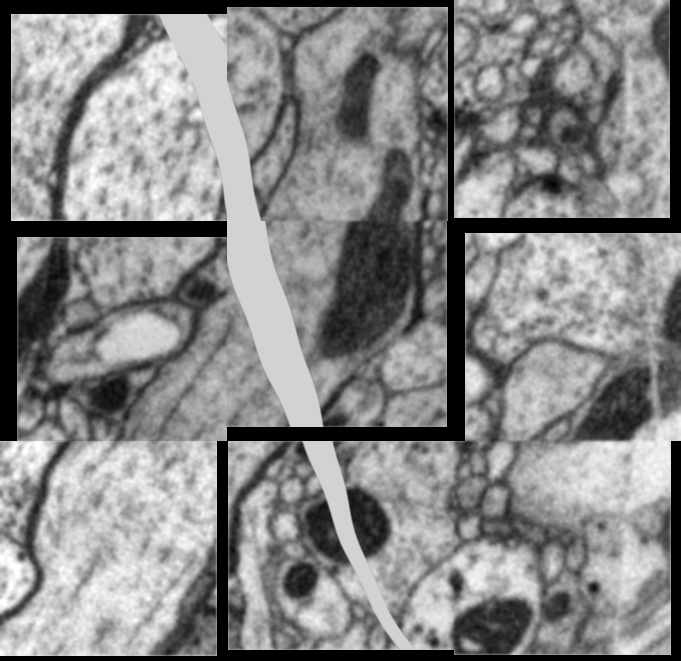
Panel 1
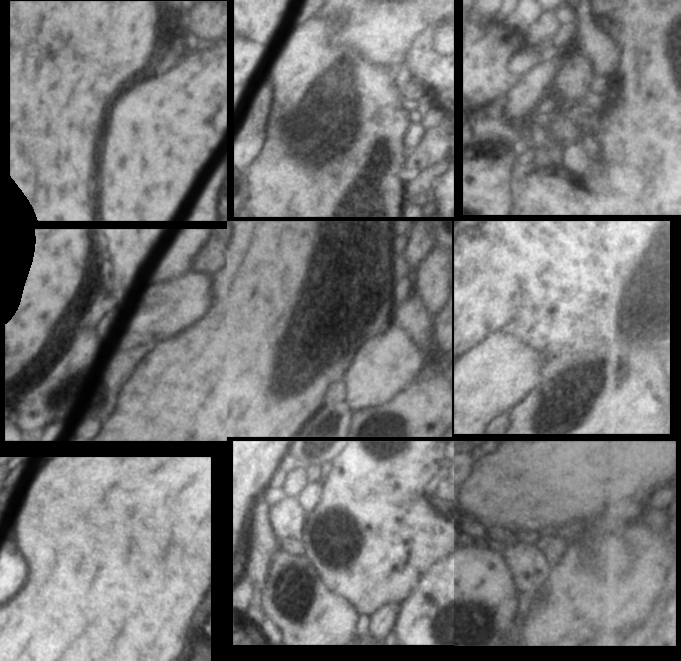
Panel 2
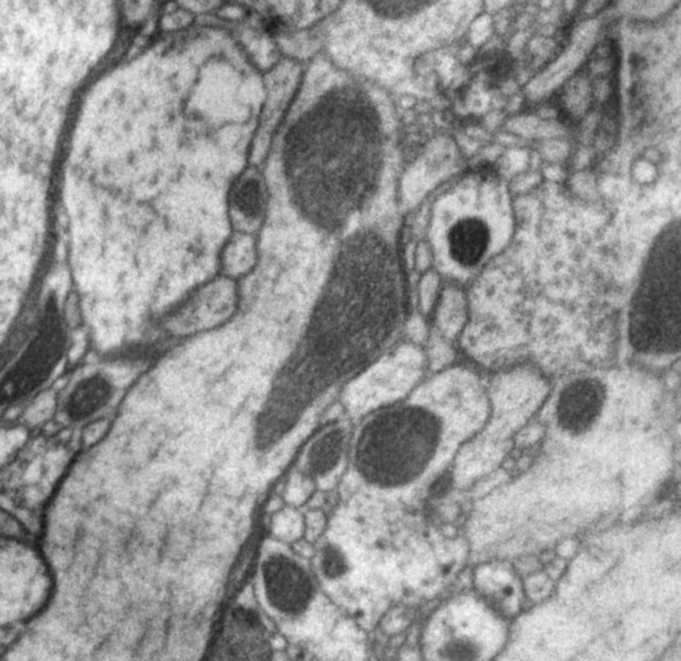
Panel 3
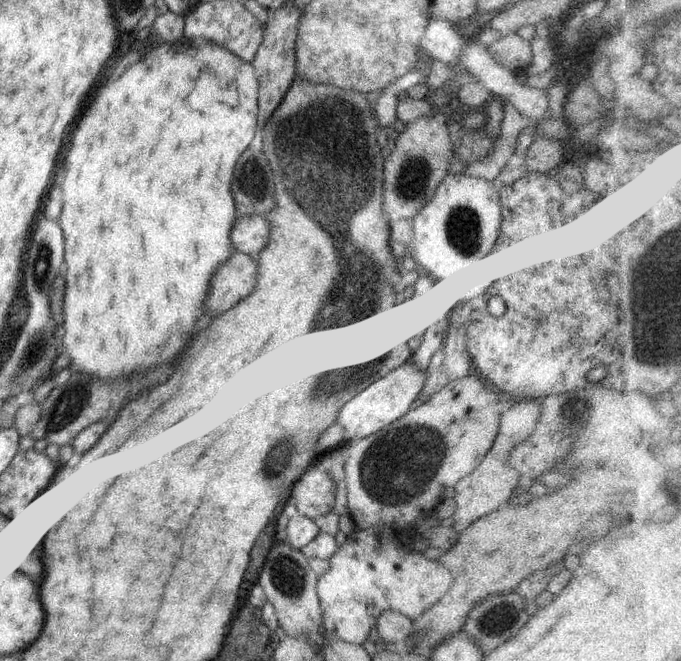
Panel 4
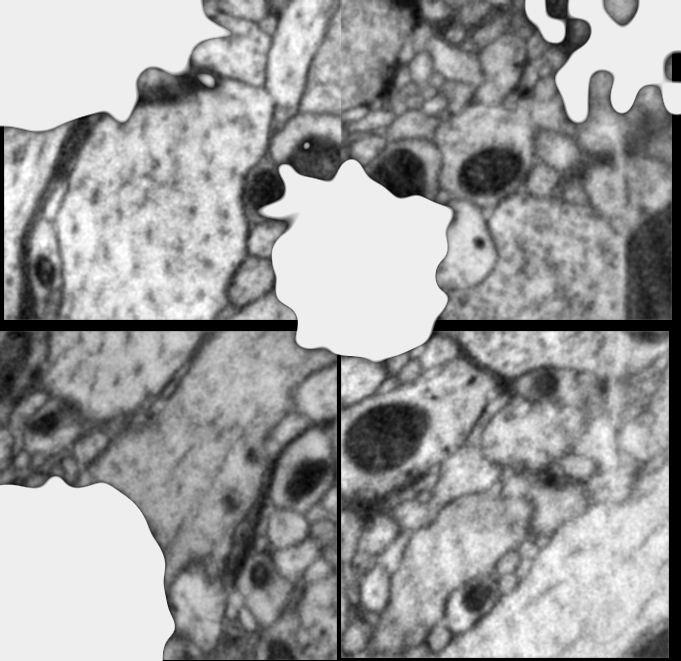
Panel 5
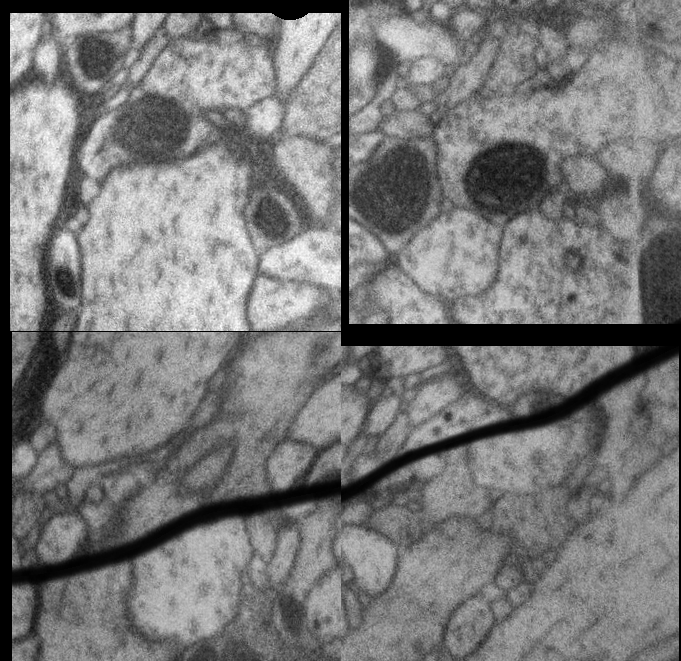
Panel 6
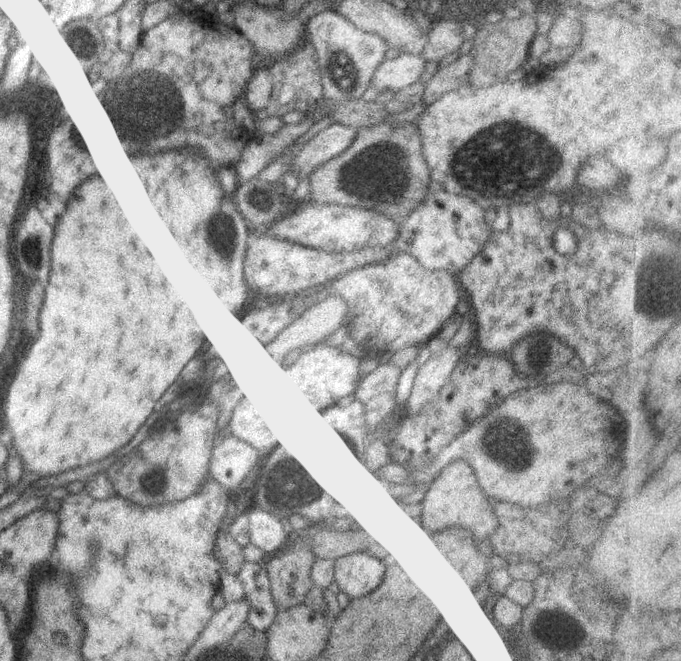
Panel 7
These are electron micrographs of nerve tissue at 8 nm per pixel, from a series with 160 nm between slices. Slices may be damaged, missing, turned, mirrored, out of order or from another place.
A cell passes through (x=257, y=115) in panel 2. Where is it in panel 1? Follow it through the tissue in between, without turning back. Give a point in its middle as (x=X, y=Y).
(x=265, y=173)

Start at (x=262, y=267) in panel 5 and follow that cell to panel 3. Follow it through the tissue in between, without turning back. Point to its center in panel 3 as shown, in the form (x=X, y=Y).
(x=214, y=303)

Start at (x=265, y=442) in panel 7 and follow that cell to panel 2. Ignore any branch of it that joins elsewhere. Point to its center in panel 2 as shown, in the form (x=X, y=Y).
(x=380, y=370)

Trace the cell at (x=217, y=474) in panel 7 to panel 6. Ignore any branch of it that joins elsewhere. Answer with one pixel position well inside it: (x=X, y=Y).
(x=291, y=461)

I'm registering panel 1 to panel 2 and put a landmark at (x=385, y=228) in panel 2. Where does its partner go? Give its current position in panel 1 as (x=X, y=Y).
(x=405, y=232)

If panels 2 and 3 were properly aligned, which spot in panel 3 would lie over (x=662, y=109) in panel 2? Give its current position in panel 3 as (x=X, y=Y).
(x=656, y=119)

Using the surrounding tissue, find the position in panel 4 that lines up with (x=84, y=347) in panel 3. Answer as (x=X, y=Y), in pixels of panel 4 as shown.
(x=78, y=336)

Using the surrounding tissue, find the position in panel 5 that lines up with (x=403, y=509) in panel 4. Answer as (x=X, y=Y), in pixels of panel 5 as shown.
(x=393, y=482)

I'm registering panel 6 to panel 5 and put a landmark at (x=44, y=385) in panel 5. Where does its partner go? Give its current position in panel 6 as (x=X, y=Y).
(x=66, y=397)

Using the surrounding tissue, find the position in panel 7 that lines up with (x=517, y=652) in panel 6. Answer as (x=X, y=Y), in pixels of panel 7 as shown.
(x=533, y=640)

